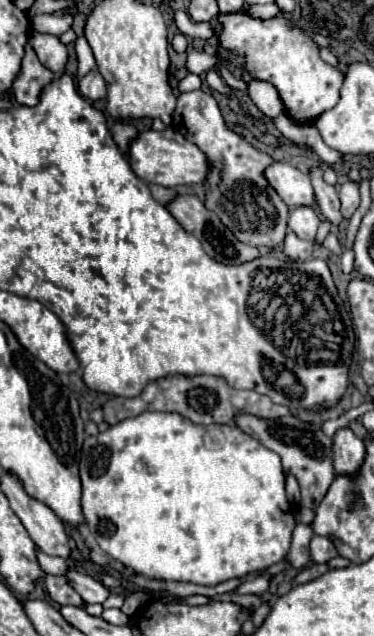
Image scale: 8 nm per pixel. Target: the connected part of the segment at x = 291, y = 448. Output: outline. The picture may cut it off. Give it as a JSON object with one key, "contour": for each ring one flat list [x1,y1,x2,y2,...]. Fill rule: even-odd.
{"contour":[[234,415,234,425,260,441,264,447,272,449,282,459,282,471,286,475,294,475,300,485,302,505,308,509,316,509,324,499,328,487,334,481,334,465,332,465,332,437,324,435,322,429,300,421,298,417,286,415,280,419,262,419,256,415]]}

